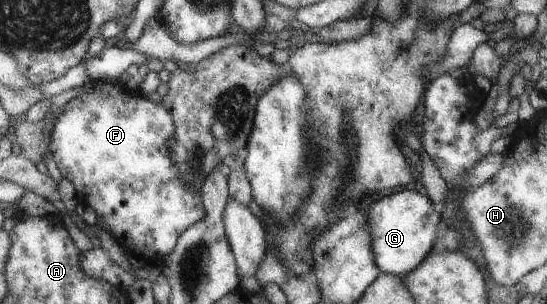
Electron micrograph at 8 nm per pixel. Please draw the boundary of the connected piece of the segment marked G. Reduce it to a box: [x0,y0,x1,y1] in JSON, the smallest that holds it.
[365,189,439,277]

